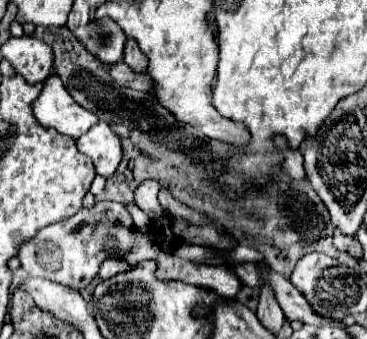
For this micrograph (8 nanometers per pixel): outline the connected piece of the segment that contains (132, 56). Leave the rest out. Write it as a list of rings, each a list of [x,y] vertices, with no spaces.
[[[130,38],[126,40],[126,46],[124,46],[124,64],[128,64],[134,72],[144,72],[146,70],[146,56],[138,50],[138,44]]]

